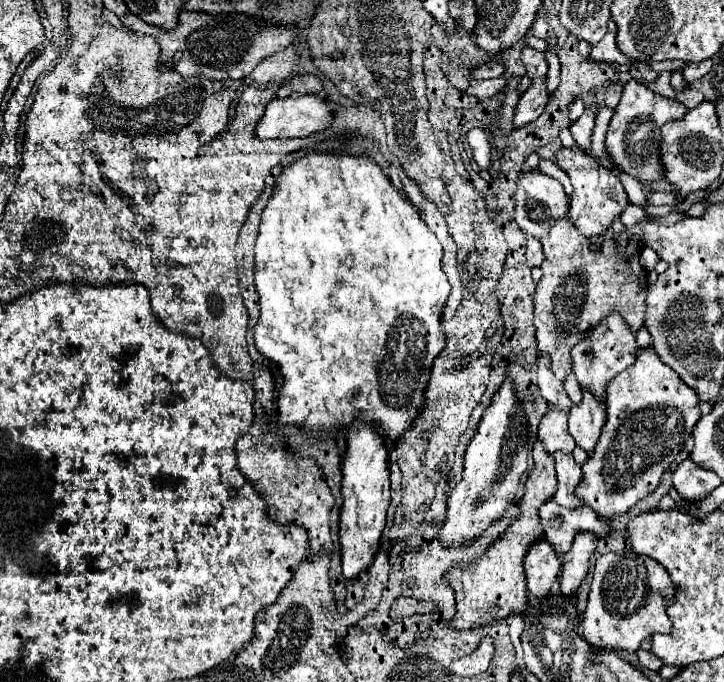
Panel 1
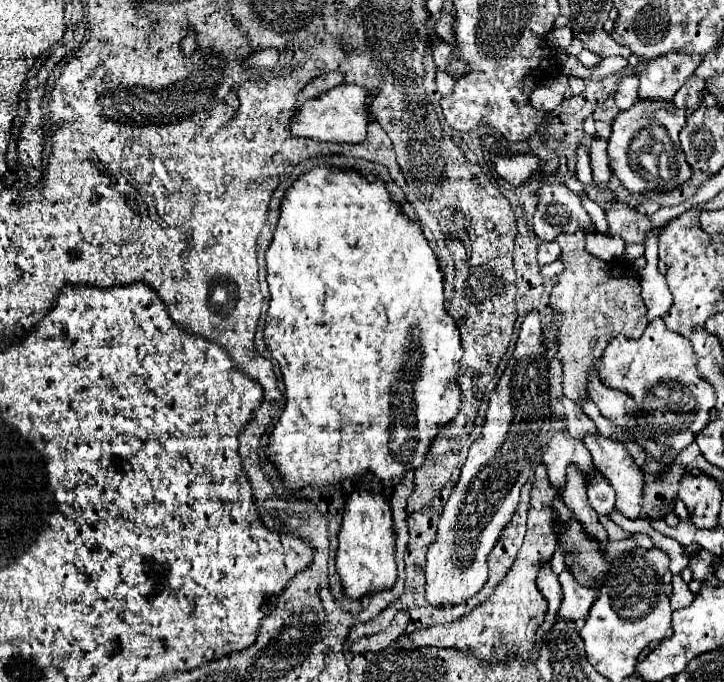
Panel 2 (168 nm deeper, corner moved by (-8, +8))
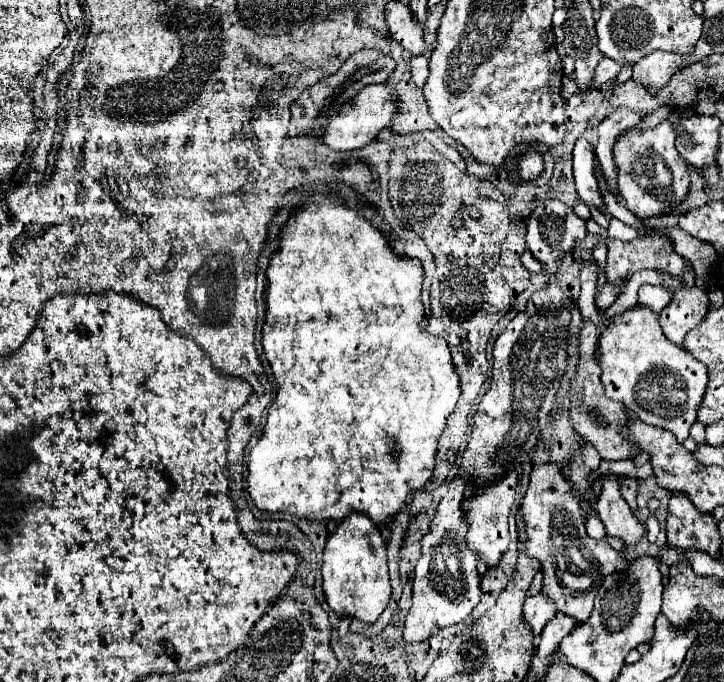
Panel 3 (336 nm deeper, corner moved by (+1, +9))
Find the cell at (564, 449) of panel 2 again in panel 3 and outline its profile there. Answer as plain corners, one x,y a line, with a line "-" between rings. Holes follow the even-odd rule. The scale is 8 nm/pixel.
545,462
545,464
539,464
531,470
531,476
529,476
529,490
523,498
523,504
521,504
521,516
527,524
527,556
533,556
541,562
541,568
543,568
543,592
547,596
551,596
551,600
555,600
557,604
557,610
561,612
567,612
569,616
575,616
577,624
585,622
587,616
591,614
593,610
593,600
597,596
597,590
603,582
603,576
605,574
611,574
615,570
623,570
627,568
627,562
625,558
613,550
607,542
601,542
601,540
595,540
587,534
585,530
585,522
581,518
581,510
579,510
579,498
581,494
573,488
571,480
559,470
559,466
555,462

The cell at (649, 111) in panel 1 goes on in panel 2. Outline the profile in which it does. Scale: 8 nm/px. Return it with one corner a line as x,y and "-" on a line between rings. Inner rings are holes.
636,101
628,111
622,111
614,119
612,137
608,141
610,167
630,193
666,193
692,177
692,167
688,165
678,139
684,125
686,113
664,101

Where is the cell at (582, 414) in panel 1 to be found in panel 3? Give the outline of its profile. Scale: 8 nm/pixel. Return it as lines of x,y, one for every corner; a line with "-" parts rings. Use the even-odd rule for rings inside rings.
605,476
601,486
601,496
597,500
597,514
601,522
605,524
605,530
609,536
619,536
625,540
627,546
639,542
643,536
641,522
633,516
629,510
623,494
621,494
621,478

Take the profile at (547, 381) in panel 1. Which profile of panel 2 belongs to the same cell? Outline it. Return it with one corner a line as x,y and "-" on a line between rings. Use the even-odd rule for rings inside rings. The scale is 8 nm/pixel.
564,399
564,407
566,407
566,415
564,415
566,431
572,439
584,439
586,435
598,433
594,421
588,415
584,415
584,411
576,403
572,405
570,399

